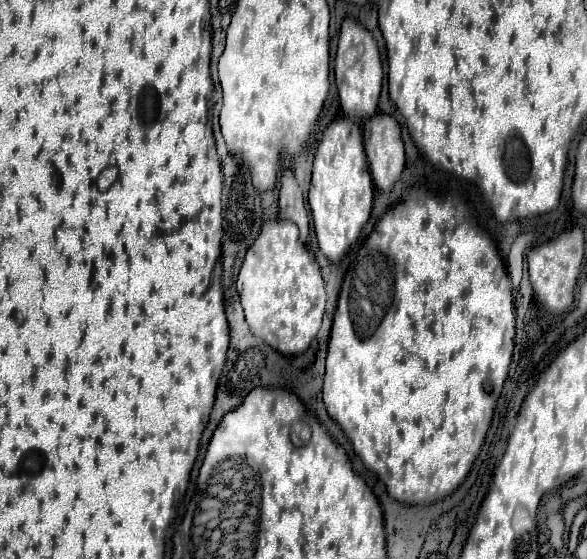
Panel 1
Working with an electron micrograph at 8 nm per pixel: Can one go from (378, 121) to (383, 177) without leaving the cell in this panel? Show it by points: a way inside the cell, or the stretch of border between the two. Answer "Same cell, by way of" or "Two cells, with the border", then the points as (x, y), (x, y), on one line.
Same cell, by way of (378, 149)

